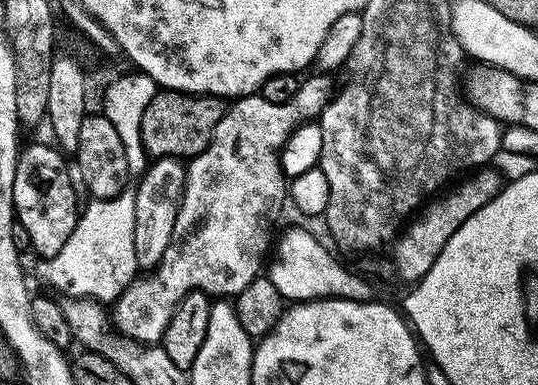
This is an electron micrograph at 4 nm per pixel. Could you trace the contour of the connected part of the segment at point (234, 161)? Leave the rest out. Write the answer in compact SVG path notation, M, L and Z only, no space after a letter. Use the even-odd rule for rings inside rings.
M315 72L312 78L304 77L297 88L297 96L293 96L293 100L289 100L285 104L273 104L270 100L265 100L262 93L257 93L249 94L246 98L234 99L234 101L224 109L223 115L221 116L221 124L217 124L217 128L213 132L213 140L208 144L207 150L201 152L196 158L190 159L190 161L186 163L186 182L184 184L183 199L179 204L179 211L176 214L176 224L173 228L172 240L168 248L165 249L163 259L160 260L159 265L154 268L150 276L139 276L136 277L135 281L129 283L125 288L125 292L114 303L113 320L117 328L122 331L123 334L144 344L162 343L165 328L169 328L169 320L173 316L175 309L181 304L181 300L185 295L191 294L195 290L201 290L208 296L234 296L240 294L252 280L260 277L261 271L265 266L263 257L268 257L269 251L273 246L271 229L274 228L275 221L278 220L279 213L283 210L283 202L285 206L289 198L289 179L283 171L281 151L283 147L287 145L287 141L291 139L291 134L294 133L299 126L314 123L316 119L322 115L326 106L331 102L337 90L337 85L335 86L335 82L331 78L334 77L327 72Z

